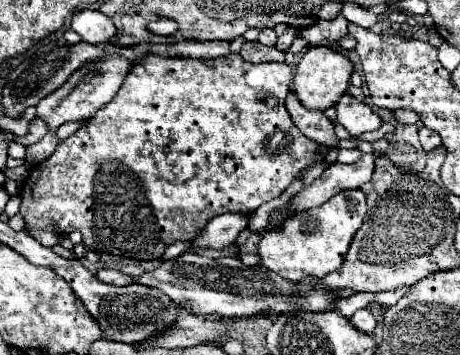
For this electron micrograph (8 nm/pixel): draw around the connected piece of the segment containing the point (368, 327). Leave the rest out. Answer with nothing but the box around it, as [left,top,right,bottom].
[351,308,377,334]

